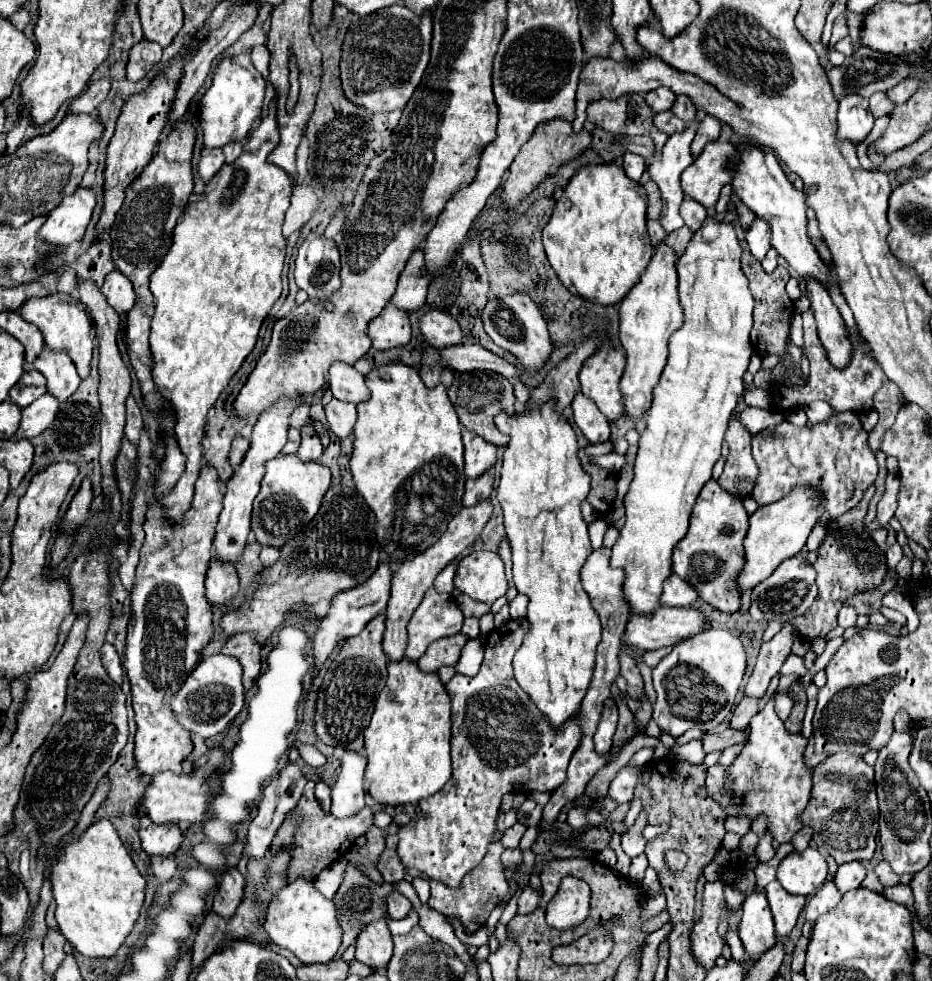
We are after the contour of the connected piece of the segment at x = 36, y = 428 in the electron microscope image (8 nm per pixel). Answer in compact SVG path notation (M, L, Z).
M48 392L44 396L40 396L38 400L34 400L30 406L26 406L22 410L22 420L20 420L20 428L16 432L16 440L34 438L34 436L42 434L56 418L58 408L60 408L60 402L56 400L56 396L52 396Z

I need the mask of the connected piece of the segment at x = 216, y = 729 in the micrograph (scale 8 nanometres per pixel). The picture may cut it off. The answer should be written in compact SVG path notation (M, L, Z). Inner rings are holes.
M216 654L204 658L194 672L186 678L176 696L172 696L166 704L174 710L178 722L188 728L192 734L200 734L202 738L212 738L226 730L226 726L238 716L244 708L244 684L242 684L242 668L234 656Z

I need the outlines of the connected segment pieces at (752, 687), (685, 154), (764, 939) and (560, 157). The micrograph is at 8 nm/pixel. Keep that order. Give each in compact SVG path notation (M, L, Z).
M788 622L788 624L782 626L782 630L770 642L762 644L756 666L754 666L754 672L752 672L752 676L746 684L746 694L748 696L762 698L766 694L766 688L768 688L770 680L780 672L780 666L790 656L790 648L792 648L796 638L798 638L798 632Z
M696 116L696 120L692 120L692 124L688 124L684 132L676 132L676 134L672 134L672 136L668 138L668 142L664 144L662 152L658 154L656 162L648 166L652 180L658 184L660 192L662 192L664 208L662 208L660 224L664 226L666 232L674 232L674 230L678 230L678 228L684 226L684 220L682 220L680 214L678 214L678 208L680 208L682 198L684 198L682 188L680 188L680 174L682 174L682 172L684 172L684 170L694 162L694 156L690 154L690 142L692 142L692 138L696 136L696 128L698 128L698 124L700 124L700 116Z
M752 892L742 904L742 922L738 928L748 958L756 960L776 944L776 930L768 900L764 894Z
M552 120L552 124L540 124L540 128L536 128L536 132L532 132L530 140L524 144L524 148L520 148L516 160L510 166L508 178L504 182L504 192L502 192L502 200L508 208L514 208L534 186L538 186L546 176L552 176L558 172L560 164L576 158L580 152L584 152L592 142L592 134L582 130L582 132L574 132L572 124L566 120Z

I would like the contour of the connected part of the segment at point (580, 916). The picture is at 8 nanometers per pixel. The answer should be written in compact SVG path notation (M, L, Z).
M566 876L546 909L546 922L556 930L580 926L590 912L590 886L574 876Z

